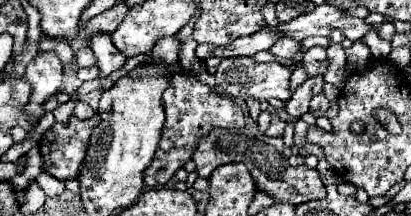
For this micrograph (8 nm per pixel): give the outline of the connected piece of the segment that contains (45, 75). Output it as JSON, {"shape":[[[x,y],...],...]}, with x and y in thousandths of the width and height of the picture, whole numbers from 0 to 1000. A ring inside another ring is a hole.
{"shape":[[[109,236],[100,255],[85,255],[85,273],[66,301],[56,366],[80,403],[75,486],[66,486],[66,523],[100,542],[105,532],[100,477],[114,449],[139,431],[148,366],[153,366],[153,301],[148,301],[139,245]]]}

